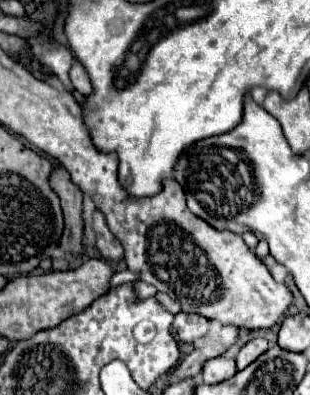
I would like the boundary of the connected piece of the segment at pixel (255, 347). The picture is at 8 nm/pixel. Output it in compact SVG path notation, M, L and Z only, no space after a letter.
M255 338L251 342L247 342L239 354L237 354L237 368L243 370L245 366L249 366L253 360L257 360L257 356L261 356L267 350L267 340L265 338Z

